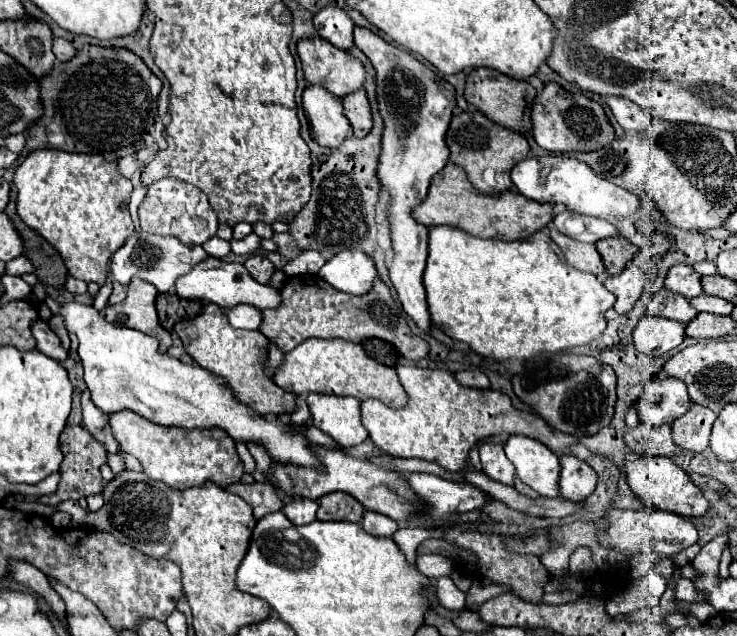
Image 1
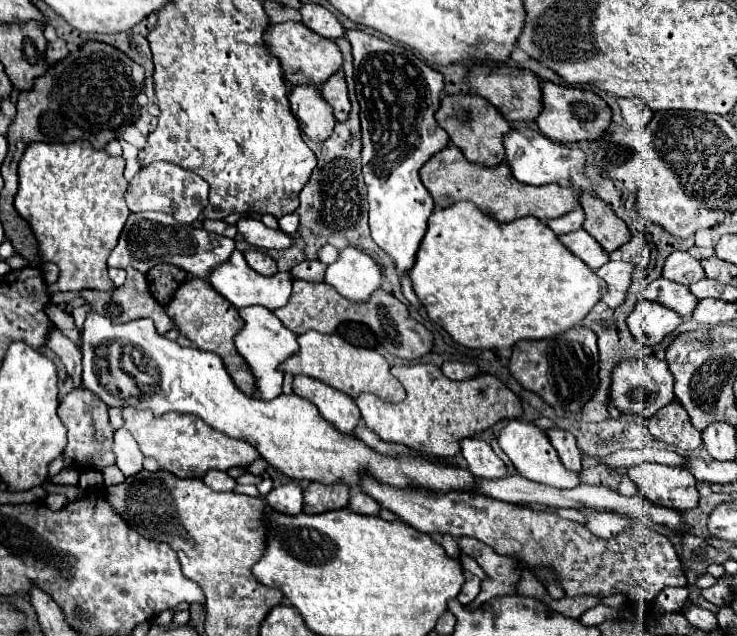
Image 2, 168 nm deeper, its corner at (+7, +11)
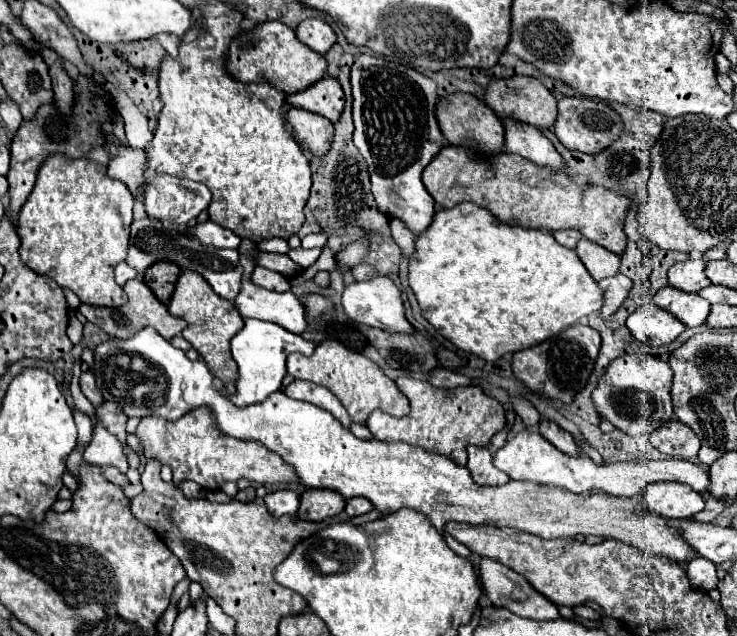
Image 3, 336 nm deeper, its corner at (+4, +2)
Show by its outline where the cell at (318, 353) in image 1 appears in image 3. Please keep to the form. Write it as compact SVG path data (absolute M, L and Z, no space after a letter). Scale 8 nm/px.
M326 340L322 346L318 346L314 350L314 354L310 358L302 356L302 354L290 354L288 356L288 374L292 374L294 378L308 380L308 382L328 388L344 404L350 418L360 424L364 424L368 420L368 414L372 410L382 410L396 418L406 416L410 412L408 398L398 390L396 382L390 380L376 362L368 360L366 356L362 356L358 352L348 350L338 340Z

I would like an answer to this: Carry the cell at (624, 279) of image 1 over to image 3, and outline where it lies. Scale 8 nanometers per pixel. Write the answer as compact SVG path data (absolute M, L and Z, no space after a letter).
M616 274L616 276L600 280L598 286L600 286L602 298L604 298L604 306L600 310L600 316L608 318L608 316L612 316L622 306L624 298L628 296L628 292L632 288L632 282L624 274Z

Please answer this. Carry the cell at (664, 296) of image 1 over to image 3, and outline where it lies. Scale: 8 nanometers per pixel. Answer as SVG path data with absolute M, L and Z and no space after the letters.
M666 286L658 290L654 296L654 304L660 308L666 308L670 314L674 314L680 322L684 322L688 328L702 326L710 312L710 302L700 298L698 294L688 294L678 288Z

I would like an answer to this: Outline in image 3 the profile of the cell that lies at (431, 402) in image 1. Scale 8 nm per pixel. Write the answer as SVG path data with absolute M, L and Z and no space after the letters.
M398 378L398 388L410 400L412 412L402 418L394 418L386 412L372 412L366 426L370 428L376 440L384 442L406 442L422 446L428 452L436 452L440 456L450 458L454 464L466 464L466 446L482 446L486 448L496 432L506 426L506 414L498 400L486 396L478 386L464 386L442 390L434 388L428 382L414 380L414 378Z

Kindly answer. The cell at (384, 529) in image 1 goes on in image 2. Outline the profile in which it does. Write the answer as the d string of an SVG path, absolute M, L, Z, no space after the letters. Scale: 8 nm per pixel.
M355 493L349 499L349 509L359 515L379 515L379 511L381 511L379 503L373 501L371 497L367 497L365 493Z

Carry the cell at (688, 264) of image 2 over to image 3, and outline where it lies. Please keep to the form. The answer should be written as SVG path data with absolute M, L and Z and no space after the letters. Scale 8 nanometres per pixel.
M702 258L678 262L678 266L670 268L670 274L668 274L670 286L684 292L700 292L702 288L710 286L708 276L704 274L704 266L706 262Z

